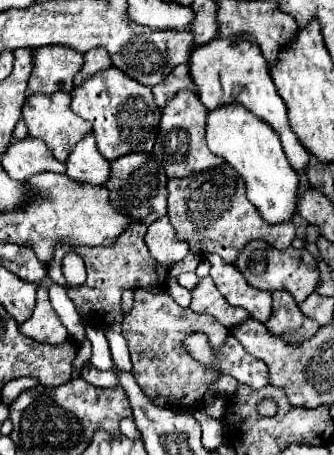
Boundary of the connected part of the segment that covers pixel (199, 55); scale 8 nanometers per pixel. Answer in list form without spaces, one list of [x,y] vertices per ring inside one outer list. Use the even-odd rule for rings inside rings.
[[[214,39],[212,43],[206,43],[202,47],[196,47],[190,55],[190,75],[198,87],[198,95],[202,103],[214,111],[228,103],[240,103],[250,113],[266,121],[280,137],[284,153],[292,165],[294,171],[304,171],[308,167],[310,153],[302,147],[298,137],[292,133],[286,117],[286,105],[282,97],[278,95],[272,77],[268,61],[260,55],[260,49],[252,41],[244,39]]]

